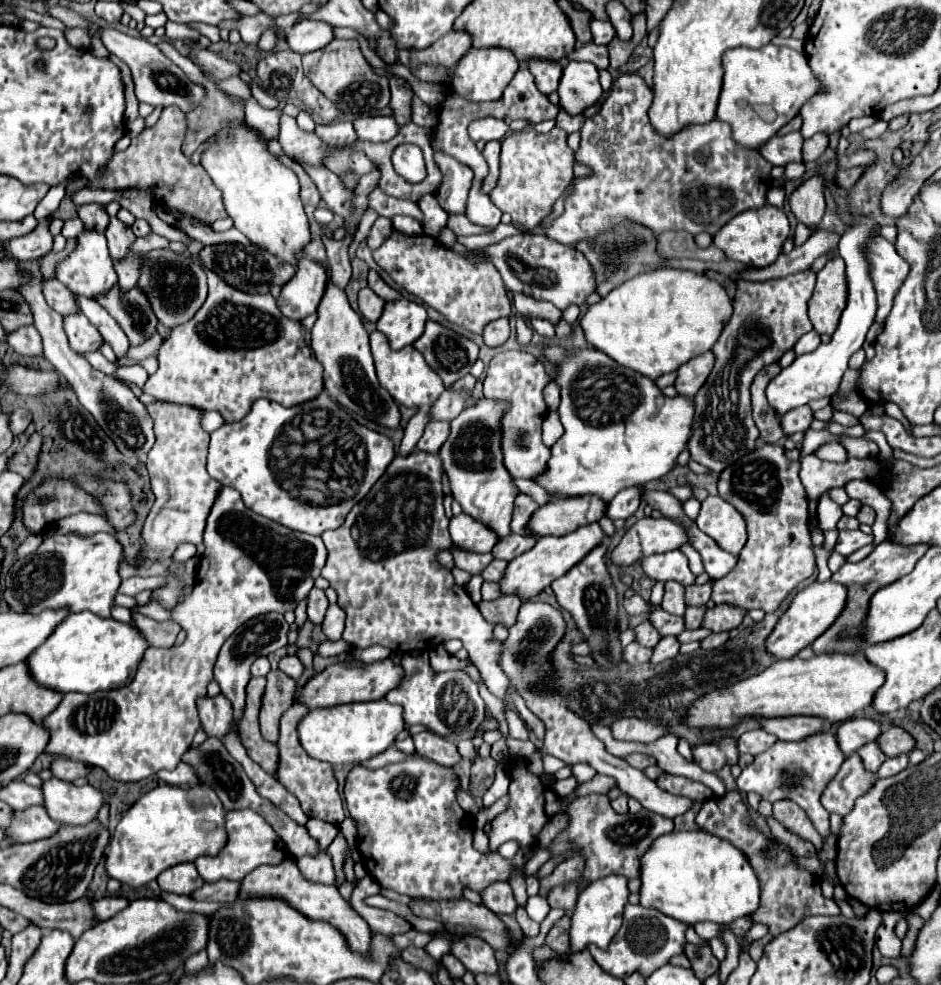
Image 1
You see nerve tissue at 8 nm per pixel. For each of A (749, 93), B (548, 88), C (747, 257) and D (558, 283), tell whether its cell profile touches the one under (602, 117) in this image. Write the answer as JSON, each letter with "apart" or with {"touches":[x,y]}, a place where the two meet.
{"A":{"touches":[733,136]},"B":"apart","C":{"touches":[739,213]},"D":{"touches":[558,241]}}

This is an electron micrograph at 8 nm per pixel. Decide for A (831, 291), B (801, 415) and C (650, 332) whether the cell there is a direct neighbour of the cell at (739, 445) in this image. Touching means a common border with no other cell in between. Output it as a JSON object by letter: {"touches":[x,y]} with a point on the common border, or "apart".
{"A":{"touches":[809,300]},"B":"apart","C":{"touches":[725,325]}}

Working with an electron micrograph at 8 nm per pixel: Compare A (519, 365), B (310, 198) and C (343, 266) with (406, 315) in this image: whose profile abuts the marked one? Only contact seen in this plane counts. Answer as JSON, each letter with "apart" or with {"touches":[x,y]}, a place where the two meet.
{"A":"apart","B":"apart","C":"apart"}

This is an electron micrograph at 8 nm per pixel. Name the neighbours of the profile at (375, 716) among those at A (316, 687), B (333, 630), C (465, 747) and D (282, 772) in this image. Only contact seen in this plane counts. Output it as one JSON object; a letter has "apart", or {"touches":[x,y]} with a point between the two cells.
{"A":{"touches":[346,703]},"B":"apart","C":"apart","D":{"touches":[303,747]}}

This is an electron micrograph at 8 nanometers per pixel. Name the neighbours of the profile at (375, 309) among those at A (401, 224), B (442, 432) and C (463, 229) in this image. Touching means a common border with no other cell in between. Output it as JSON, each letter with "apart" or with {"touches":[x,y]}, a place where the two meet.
{"A":"apart","B":"apart","C":"apart"}

